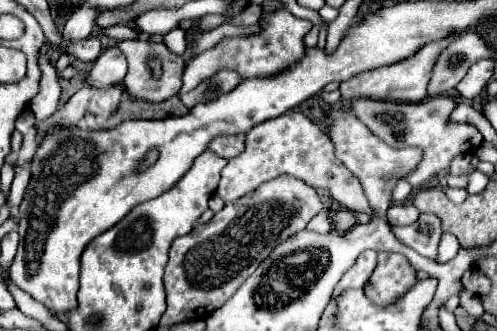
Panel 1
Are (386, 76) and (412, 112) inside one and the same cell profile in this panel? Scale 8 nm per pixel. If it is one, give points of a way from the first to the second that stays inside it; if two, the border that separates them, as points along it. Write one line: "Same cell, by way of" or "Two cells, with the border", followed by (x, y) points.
Two cells, with the border (346, 104), (350, 102), (350, 100), (363, 97), (369, 99), (393, 100), (396, 102), (418, 103), (419, 101), (424, 101), (428, 96)

